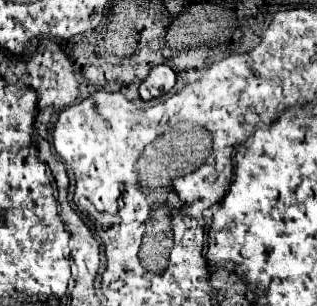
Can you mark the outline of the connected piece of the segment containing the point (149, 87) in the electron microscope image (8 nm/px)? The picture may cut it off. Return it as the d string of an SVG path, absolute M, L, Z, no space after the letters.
M155 66L139 86L139 96L143 100L153 100L159 98L161 94L167 94L173 86L175 86L175 72L169 66Z

